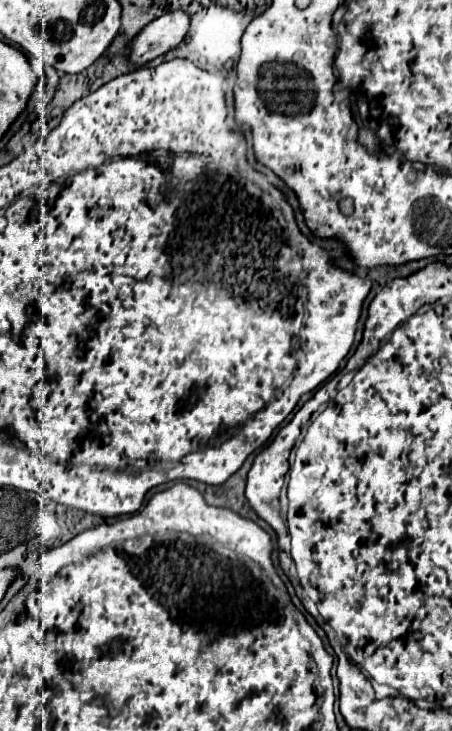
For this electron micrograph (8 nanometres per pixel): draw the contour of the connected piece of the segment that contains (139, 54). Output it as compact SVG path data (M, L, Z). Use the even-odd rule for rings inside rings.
M184 10L168 12L152 20L136 40L132 40L130 60L132 64L146 64L168 50L178 48L190 26L190 16Z

